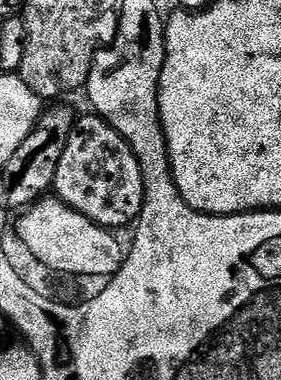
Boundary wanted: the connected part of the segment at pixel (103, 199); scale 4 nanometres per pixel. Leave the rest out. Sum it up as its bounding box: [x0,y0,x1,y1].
[53,112,143,232]

